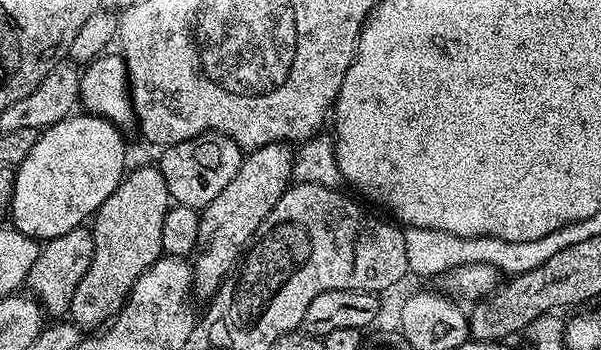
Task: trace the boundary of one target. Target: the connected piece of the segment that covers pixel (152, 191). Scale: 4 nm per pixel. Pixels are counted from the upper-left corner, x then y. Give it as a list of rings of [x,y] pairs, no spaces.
[[[144,165],[127,174],[120,185],[102,203],[102,207],[94,215],[90,228],[94,239],[94,255],[90,259],[90,267],[86,267],[86,275],[82,275],[82,283],[78,283],[78,291],[74,291],[74,299],[70,310],[72,324],[82,331],[100,331],[120,313],[121,307],[128,302],[136,280],[164,253],[162,247],[162,219],[170,207],[170,198],[166,179],[159,168]]]

